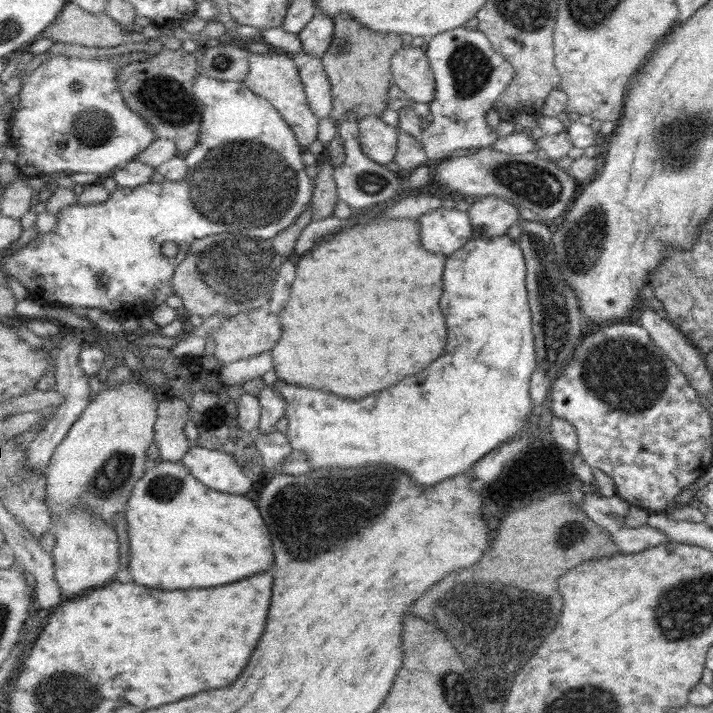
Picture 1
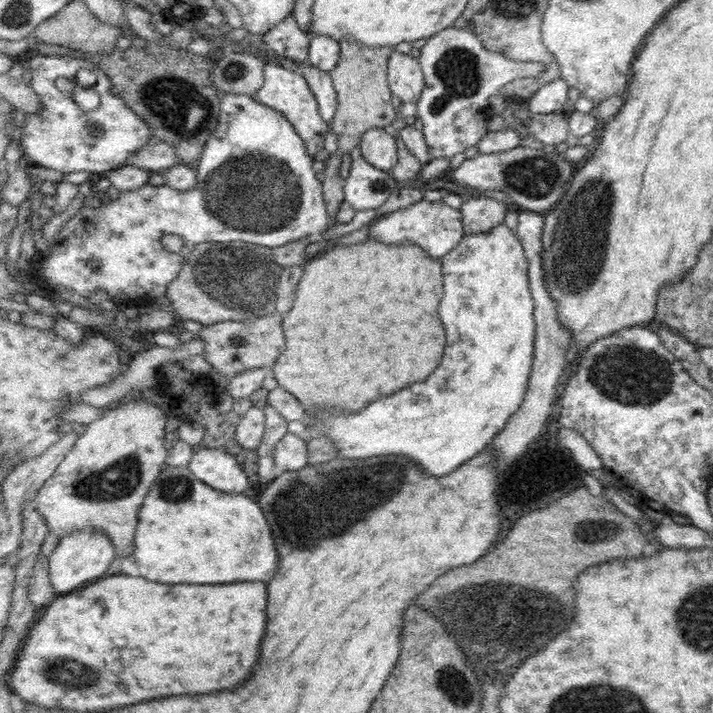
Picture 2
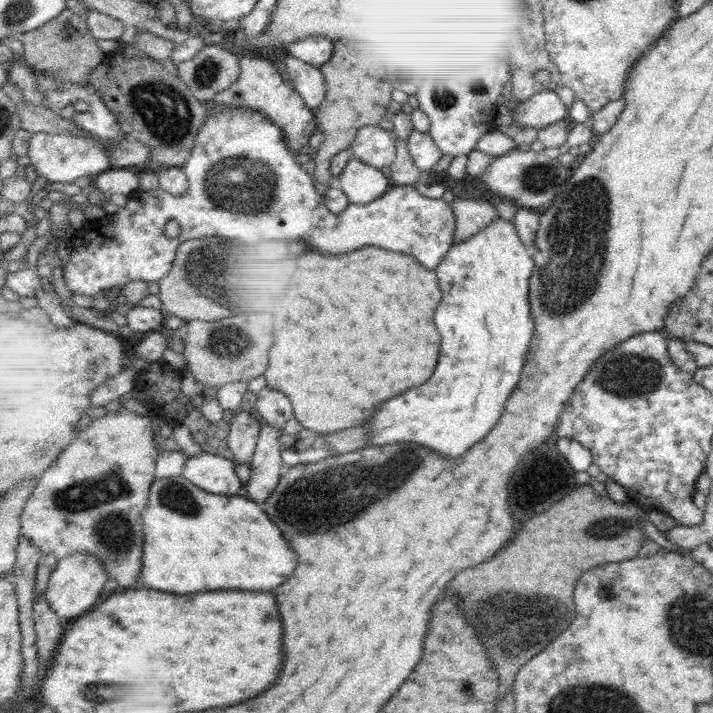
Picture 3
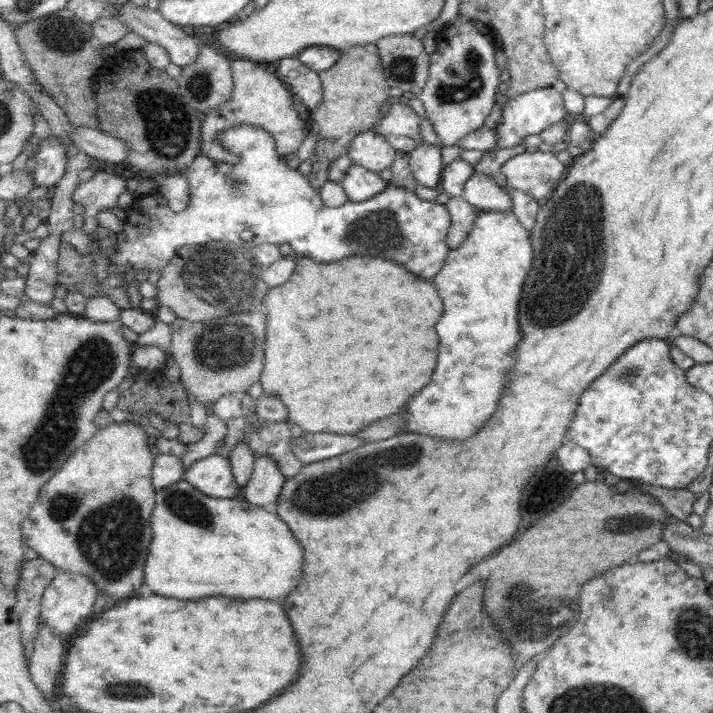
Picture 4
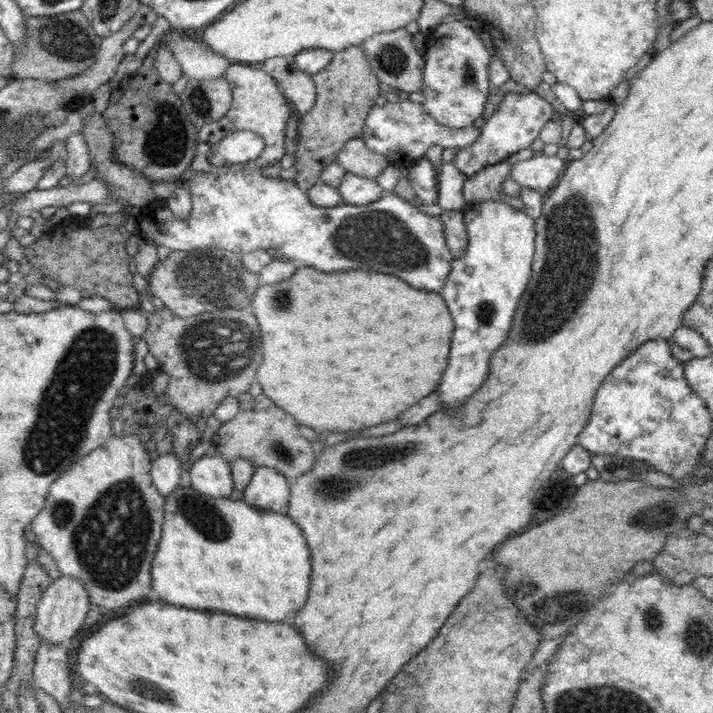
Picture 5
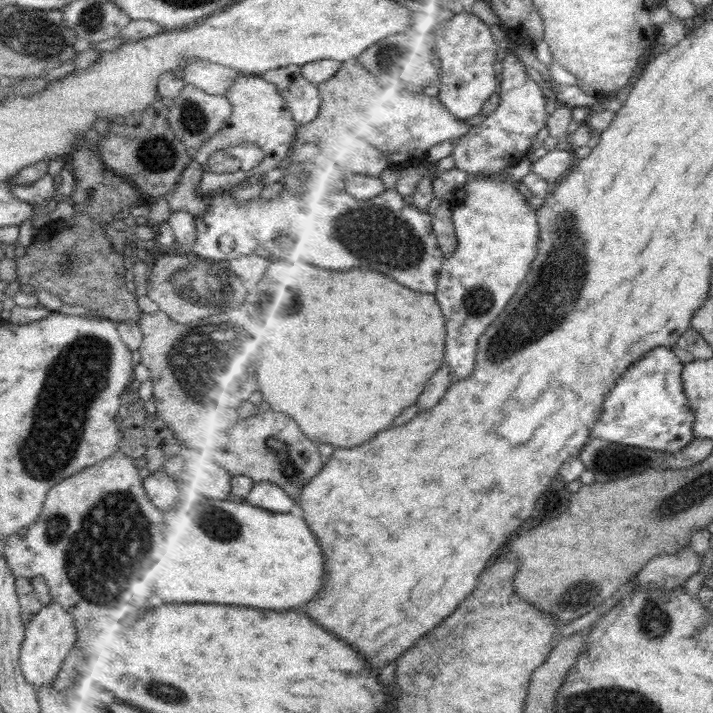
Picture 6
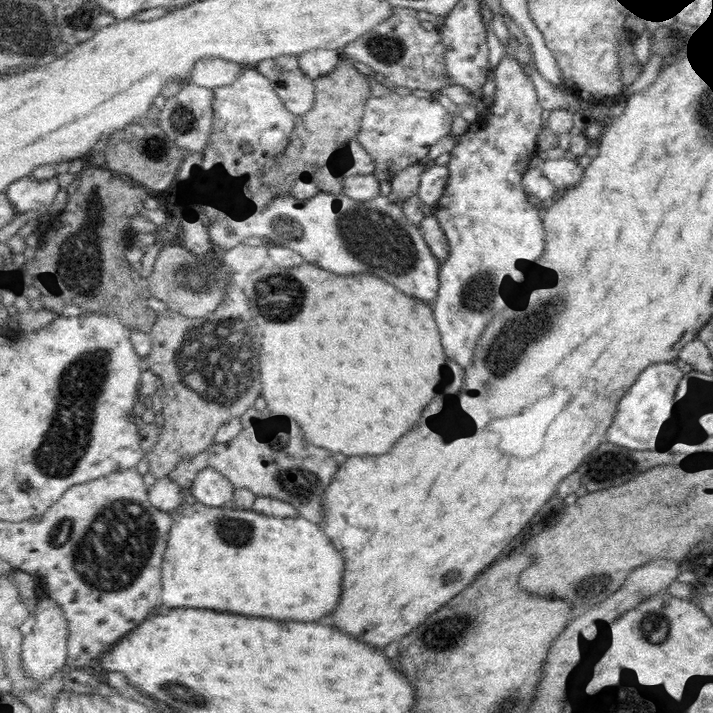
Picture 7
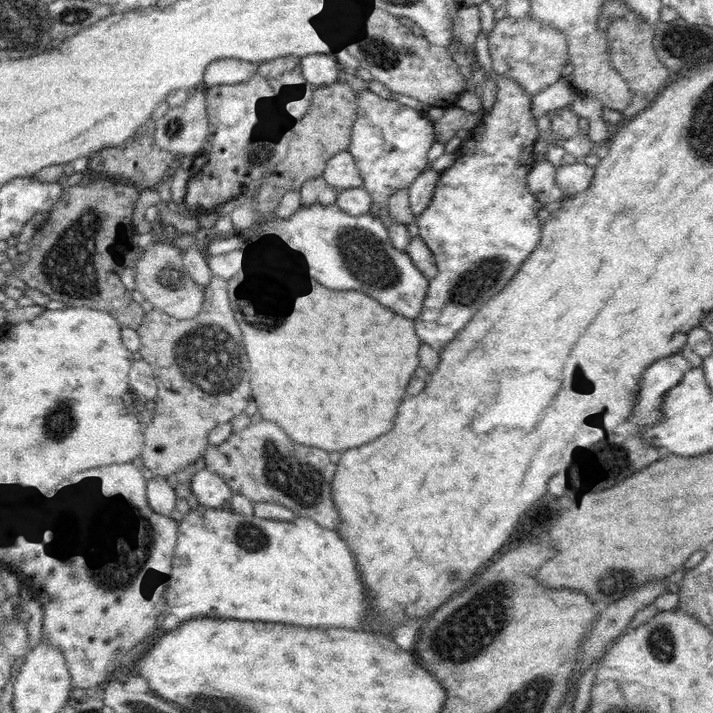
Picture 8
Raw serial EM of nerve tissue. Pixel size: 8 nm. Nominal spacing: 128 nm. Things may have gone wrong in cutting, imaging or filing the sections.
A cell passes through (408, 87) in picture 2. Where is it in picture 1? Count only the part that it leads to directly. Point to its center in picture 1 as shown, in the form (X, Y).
(413, 73)

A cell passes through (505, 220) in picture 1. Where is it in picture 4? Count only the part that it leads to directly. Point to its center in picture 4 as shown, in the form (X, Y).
(464, 215)

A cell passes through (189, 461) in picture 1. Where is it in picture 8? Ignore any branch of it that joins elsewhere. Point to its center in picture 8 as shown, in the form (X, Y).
(212, 490)

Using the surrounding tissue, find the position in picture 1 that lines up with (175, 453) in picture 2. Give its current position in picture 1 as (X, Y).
(165, 453)

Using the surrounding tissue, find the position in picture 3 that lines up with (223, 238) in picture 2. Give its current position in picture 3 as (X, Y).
(215, 231)

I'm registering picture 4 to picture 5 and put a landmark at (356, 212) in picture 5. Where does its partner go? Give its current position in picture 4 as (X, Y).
(356, 208)

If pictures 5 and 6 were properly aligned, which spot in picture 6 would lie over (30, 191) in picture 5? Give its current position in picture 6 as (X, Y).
(21, 198)

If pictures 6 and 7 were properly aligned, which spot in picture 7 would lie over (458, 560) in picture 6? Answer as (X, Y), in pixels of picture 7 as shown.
(457, 564)

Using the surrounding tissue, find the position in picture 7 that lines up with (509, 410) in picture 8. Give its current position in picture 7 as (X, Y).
(527, 422)

